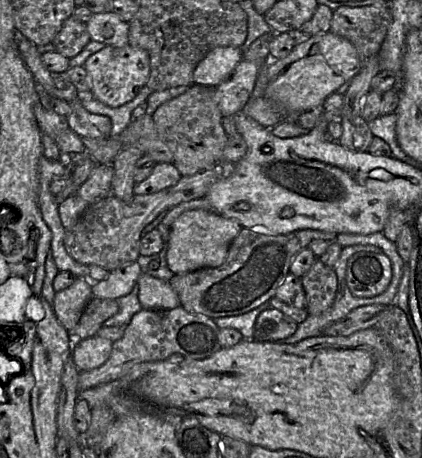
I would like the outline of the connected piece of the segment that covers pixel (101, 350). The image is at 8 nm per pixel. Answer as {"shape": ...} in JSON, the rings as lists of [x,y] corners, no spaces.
{"shape":[[[97,335],[81,341],[73,341],[72,360],[80,372],[93,370],[103,365],[109,358],[112,344],[109,339]]]}

